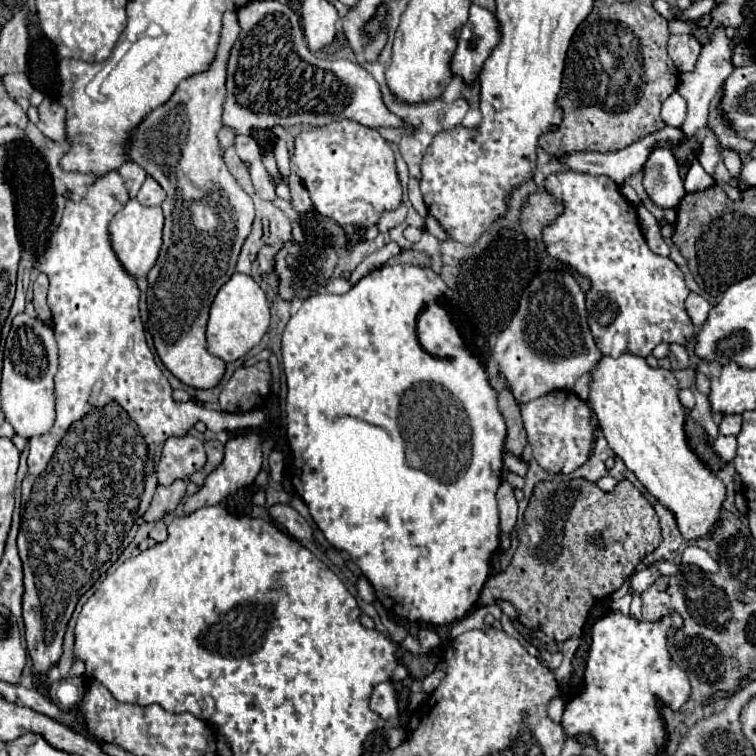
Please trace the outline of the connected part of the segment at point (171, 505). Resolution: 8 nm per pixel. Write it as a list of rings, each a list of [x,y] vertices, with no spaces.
[[[174,481],[168,487],[158,485],[154,499],[152,499],[148,511],[144,513],[144,521],[148,521],[148,523],[160,521],[166,513],[172,513],[178,507],[178,503],[184,495],[186,495],[186,483],[184,481]]]

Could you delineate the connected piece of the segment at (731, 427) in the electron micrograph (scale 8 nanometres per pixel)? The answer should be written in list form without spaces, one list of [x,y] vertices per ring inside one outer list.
[[[728,413],[720,423],[720,435],[738,435],[740,427],[742,427],[742,417],[736,413]]]

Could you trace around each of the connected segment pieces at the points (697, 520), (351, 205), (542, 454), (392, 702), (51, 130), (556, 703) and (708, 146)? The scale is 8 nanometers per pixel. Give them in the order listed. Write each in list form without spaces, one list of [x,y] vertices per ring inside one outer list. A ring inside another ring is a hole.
[[[624,353],[618,359],[602,357],[602,361],[596,365],[588,401],[598,417],[600,431],[606,437],[614,455],[618,455],[624,461],[628,471],[636,475],[636,479],[646,487],[650,495],[654,495],[668,511],[672,511],[682,537],[688,541],[708,539],[720,525],[720,511],[726,499],[726,485],[700,461],[700,457],[688,445],[688,437],[684,431],[686,407],[678,399],[676,385],[678,383],[672,371],[666,371],[662,367],[652,369],[646,363],[646,359]]]
[[[336,121],[332,125],[324,125],[324,127],[316,127],[312,131],[300,133],[294,145],[296,145],[294,157],[290,159],[292,173],[296,173],[302,179],[316,211],[336,221],[342,229],[346,229],[346,225],[352,229],[368,229],[378,223],[384,211],[396,209],[402,203],[402,187],[396,175],[394,153],[376,129],[356,125],[354,121]]]
[[[553,391],[520,407],[528,443],[532,445],[534,459],[550,473],[572,473],[590,457],[592,441],[596,441],[596,425],[588,401],[572,391]]]
[[[390,681],[380,683],[370,699],[370,709],[378,713],[384,719],[396,719],[398,717],[398,705],[396,705],[396,693]]]
[[[44,99],[42,105],[38,107],[38,113],[40,113],[40,121],[38,121],[38,129],[52,141],[56,143],[64,143],[66,137],[64,137],[64,109],[50,101],[50,99]]]
[[[558,695],[558,697],[554,697],[550,703],[548,703],[548,715],[550,715],[550,719],[552,721],[556,721],[556,723],[560,723],[560,719],[562,719],[562,711],[564,711],[564,699]]]
[[[707,129],[706,137],[701,144],[701,152],[698,156],[699,162],[704,170],[714,177],[714,171],[718,161],[722,161],[721,145],[711,129]]]

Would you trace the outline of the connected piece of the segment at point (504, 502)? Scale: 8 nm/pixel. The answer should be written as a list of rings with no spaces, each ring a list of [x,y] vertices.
[[[504,479],[498,487],[498,509],[500,509],[500,525],[502,525],[502,537],[500,537],[500,547],[502,551],[508,549],[510,545],[510,531],[516,523],[518,515],[518,501],[514,497],[514,487]]]

